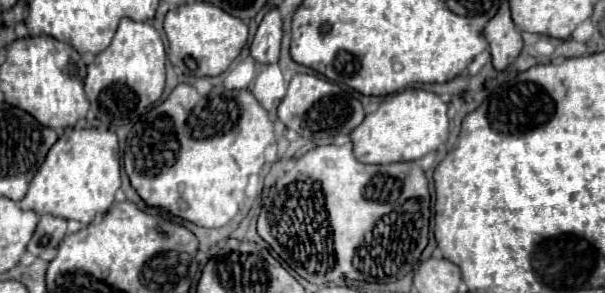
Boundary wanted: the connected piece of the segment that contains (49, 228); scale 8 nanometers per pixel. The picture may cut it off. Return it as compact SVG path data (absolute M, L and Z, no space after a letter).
M42 215L38 221L38 227L34 231L34 237L28 243L28 251L38 257L46 247L56 249L64 237L66 237L66 219Z

